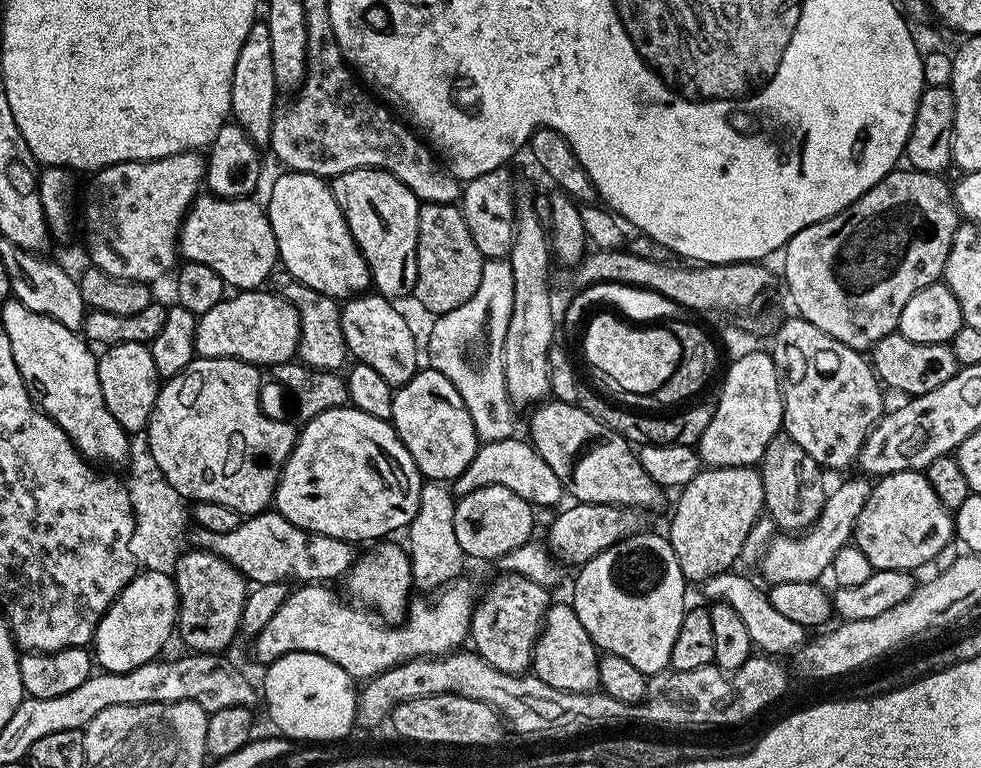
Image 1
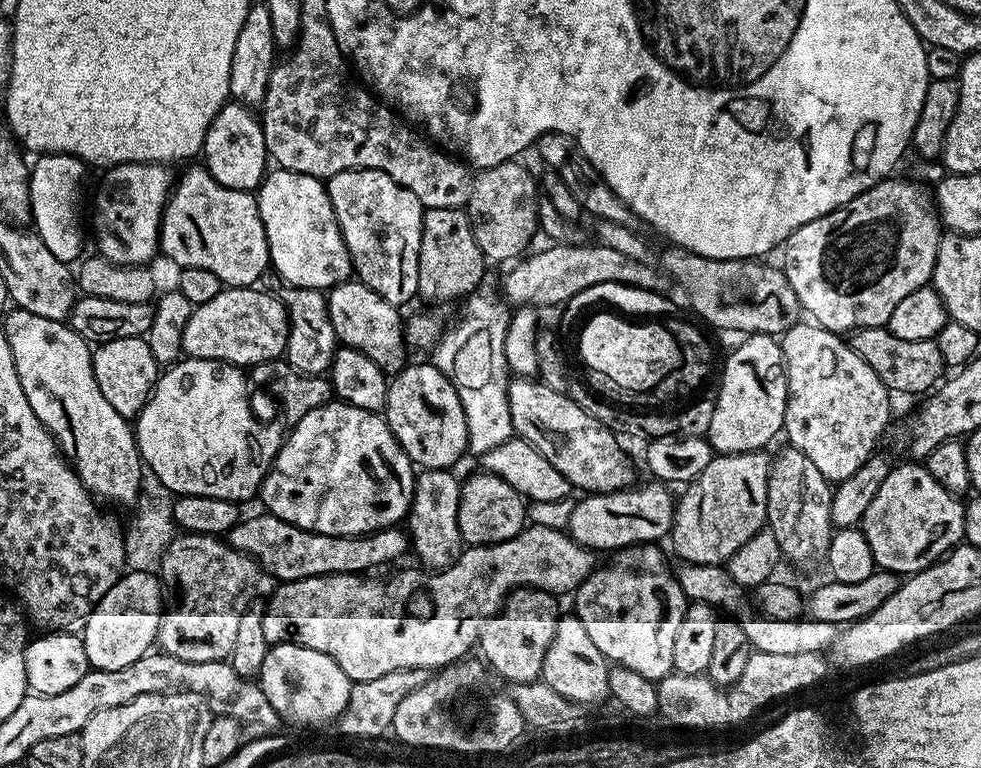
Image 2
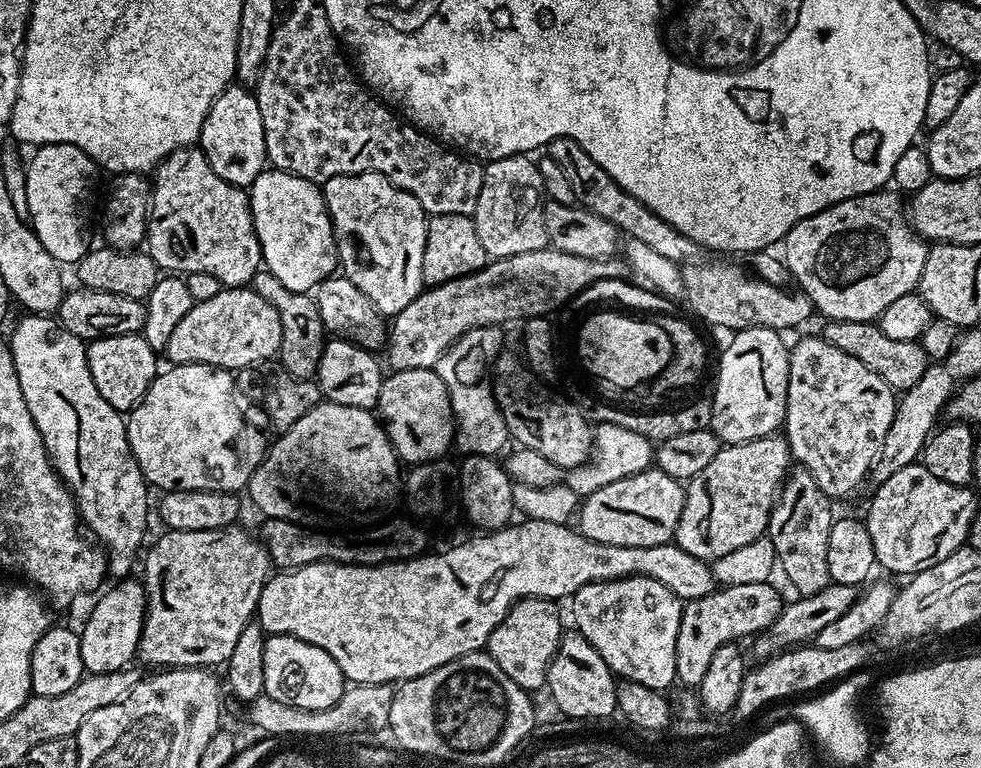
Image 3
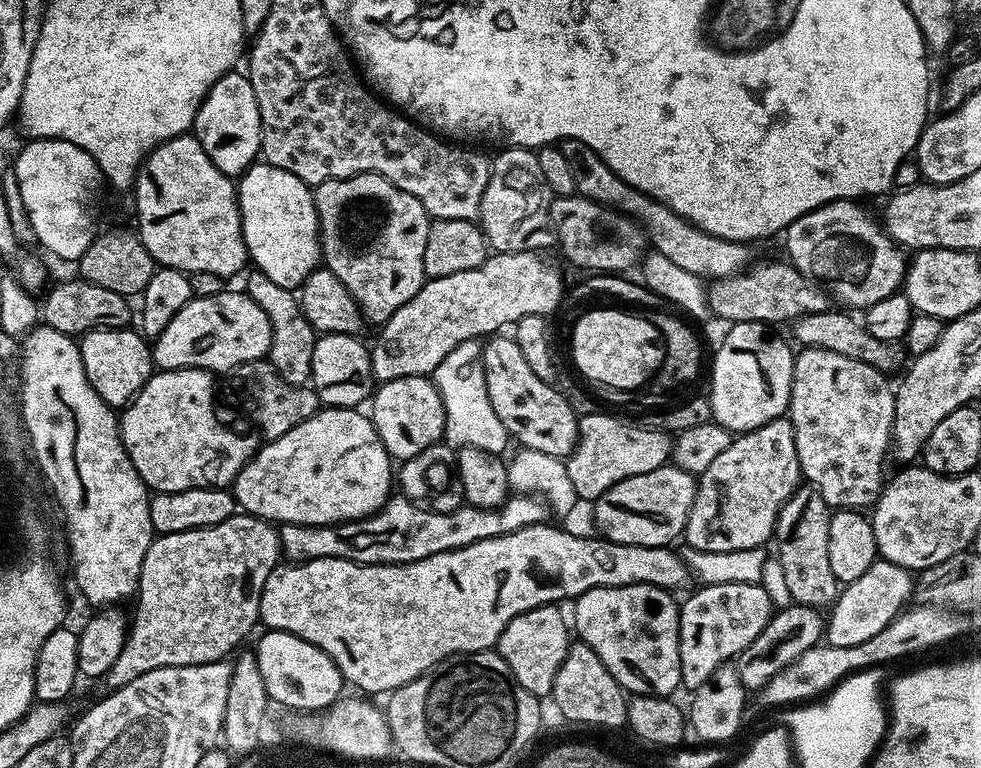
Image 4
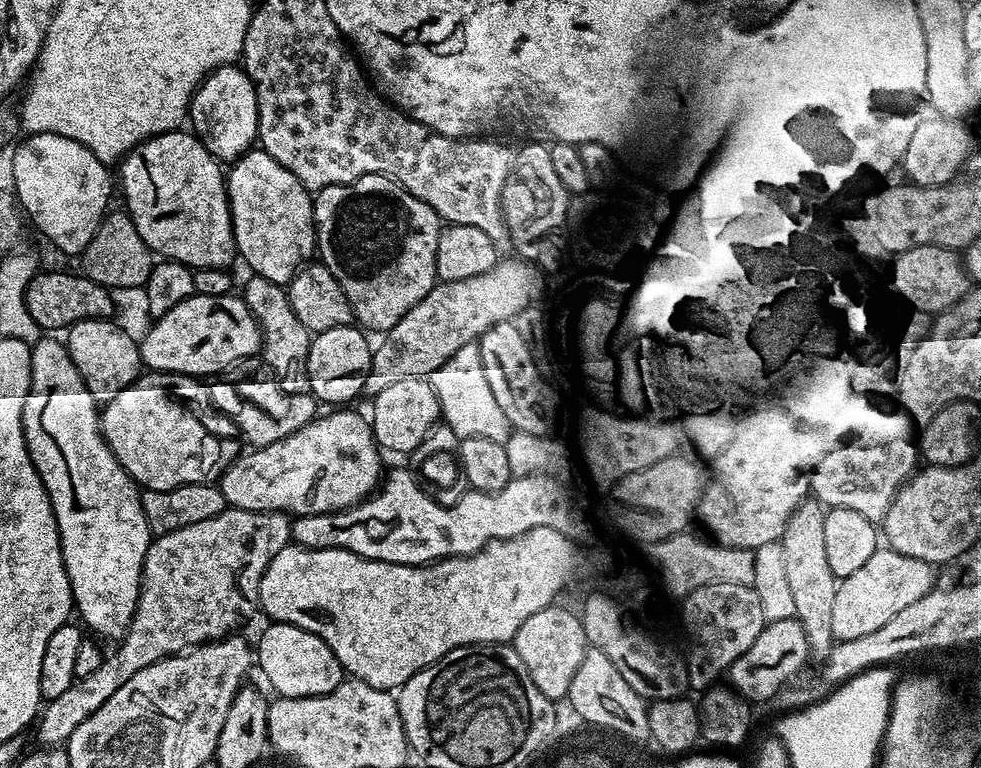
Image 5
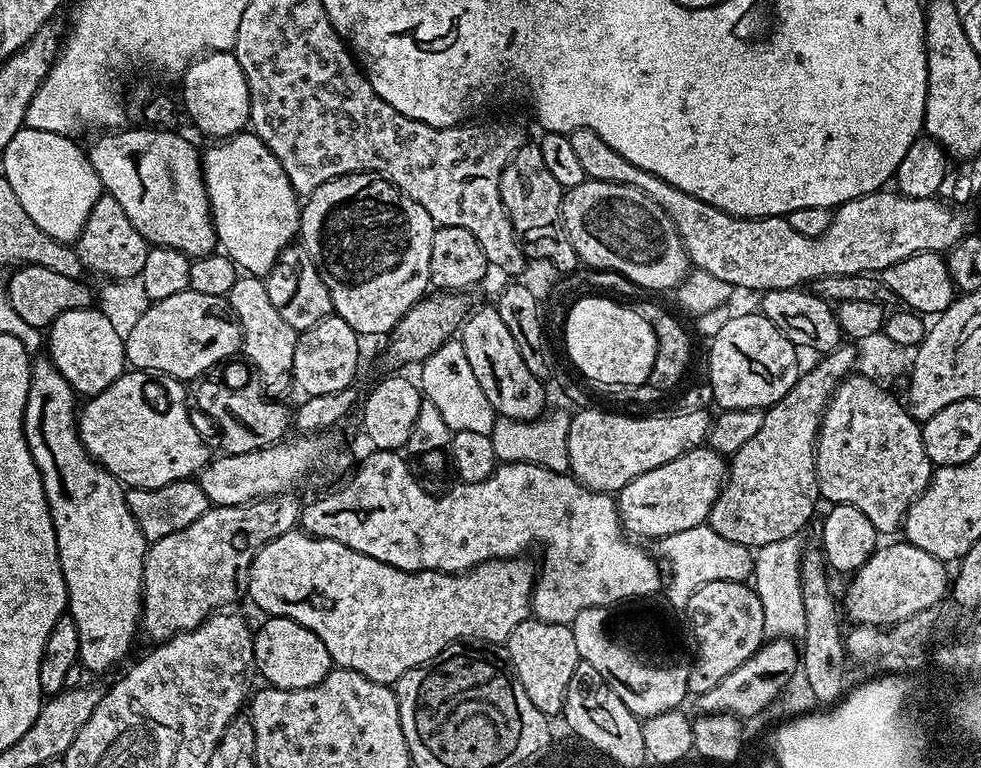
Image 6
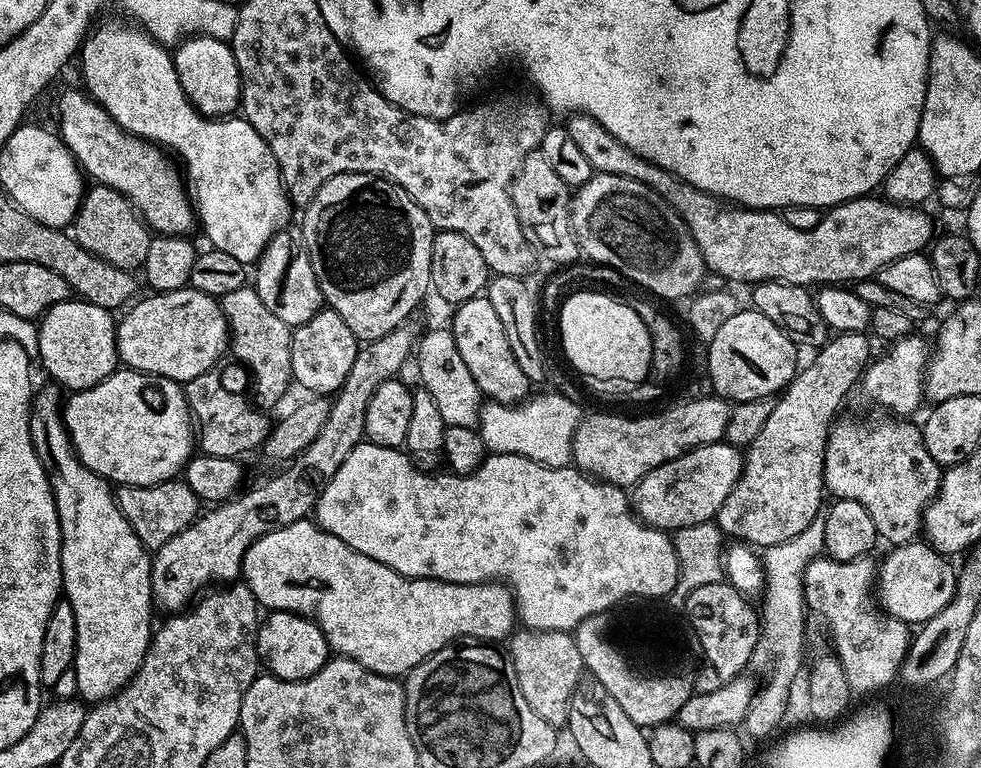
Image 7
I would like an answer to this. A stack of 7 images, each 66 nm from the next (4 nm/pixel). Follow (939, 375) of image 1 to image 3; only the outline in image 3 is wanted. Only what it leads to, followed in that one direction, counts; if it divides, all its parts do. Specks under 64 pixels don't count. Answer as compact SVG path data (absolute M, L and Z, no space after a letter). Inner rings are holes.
M830 320L823 326L825 327L822 329L823 338L826 342L830 342L830 346L838 346L838 350L846 350L850 358L858 358L862 366L874 370L874 374L878 374L878 378L882 378L882 382L886 382L894 390L914 387L930 365L928 356L919 342L888 338L880 329L879 323L870 320L866 322Z

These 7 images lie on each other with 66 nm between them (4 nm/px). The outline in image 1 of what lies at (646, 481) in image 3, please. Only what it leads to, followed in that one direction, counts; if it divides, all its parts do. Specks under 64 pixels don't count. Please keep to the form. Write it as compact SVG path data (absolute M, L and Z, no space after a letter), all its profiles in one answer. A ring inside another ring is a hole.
M579 502L571 506L573 508L568 508L565 512L557 511L552 523L547 525L546 544L557 557L561 556L561 561L569 560L570 563L576 564L575 566L584 565L590 558L602 554L602 550L617 544L624 536L633 536L645 527L644 520L640 517L643 515L635 508L615 508L609 504Z

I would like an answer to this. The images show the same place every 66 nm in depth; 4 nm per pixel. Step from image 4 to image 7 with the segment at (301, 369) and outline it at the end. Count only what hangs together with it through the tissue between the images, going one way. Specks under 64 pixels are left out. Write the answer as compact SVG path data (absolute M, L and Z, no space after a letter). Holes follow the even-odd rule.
M245 286L233 290L230 294L219 297L219 302L228 323L230 352L252 371L255 407L269 410L268 408L274 407L287 394L288 387L293 387L294 384L290 362L293 329L286 322L282 322L282 318L277 318L274 310L266 307L266 302L258 298L255 287Z

